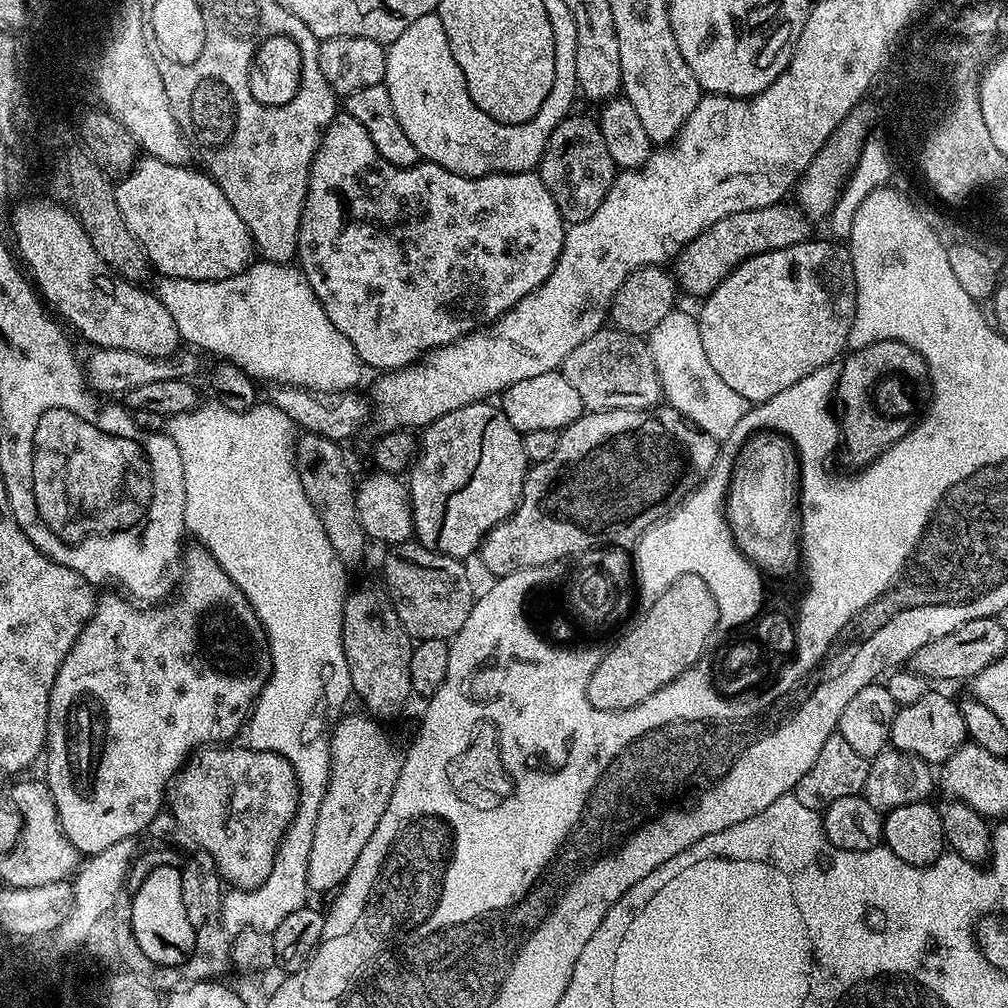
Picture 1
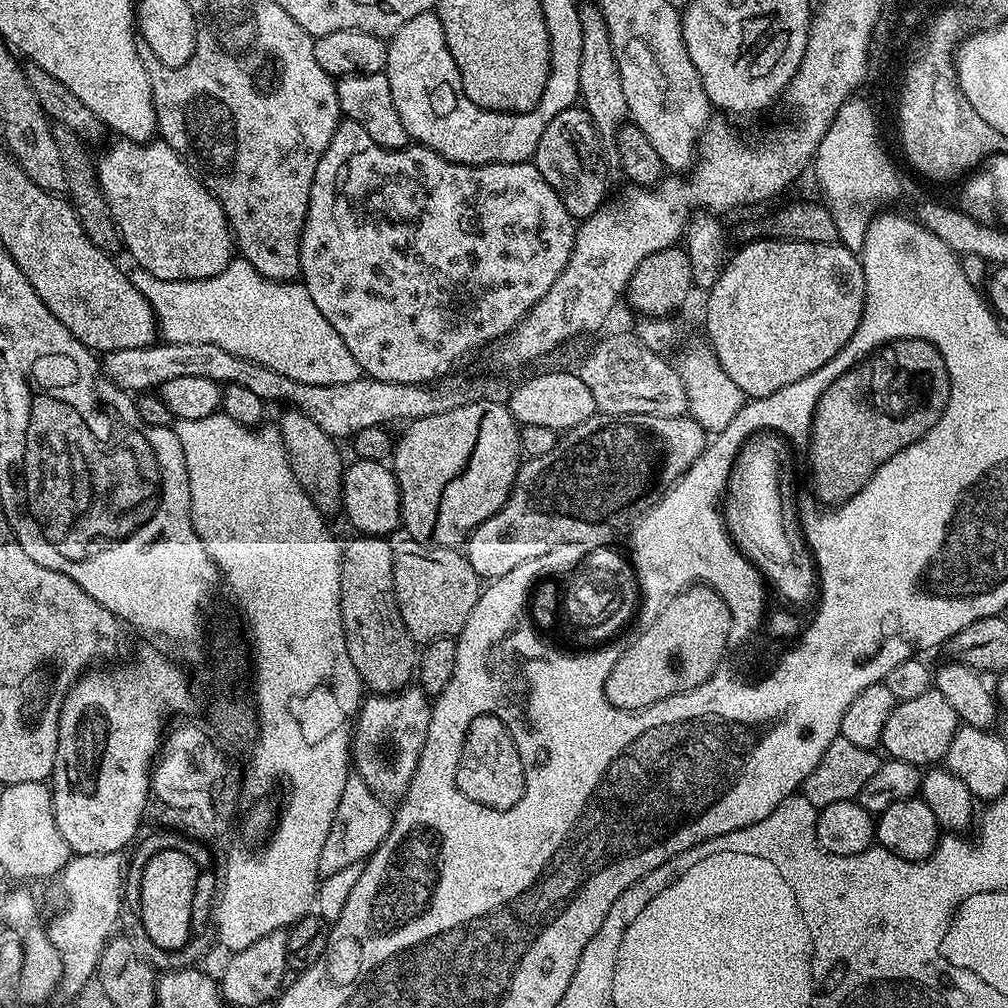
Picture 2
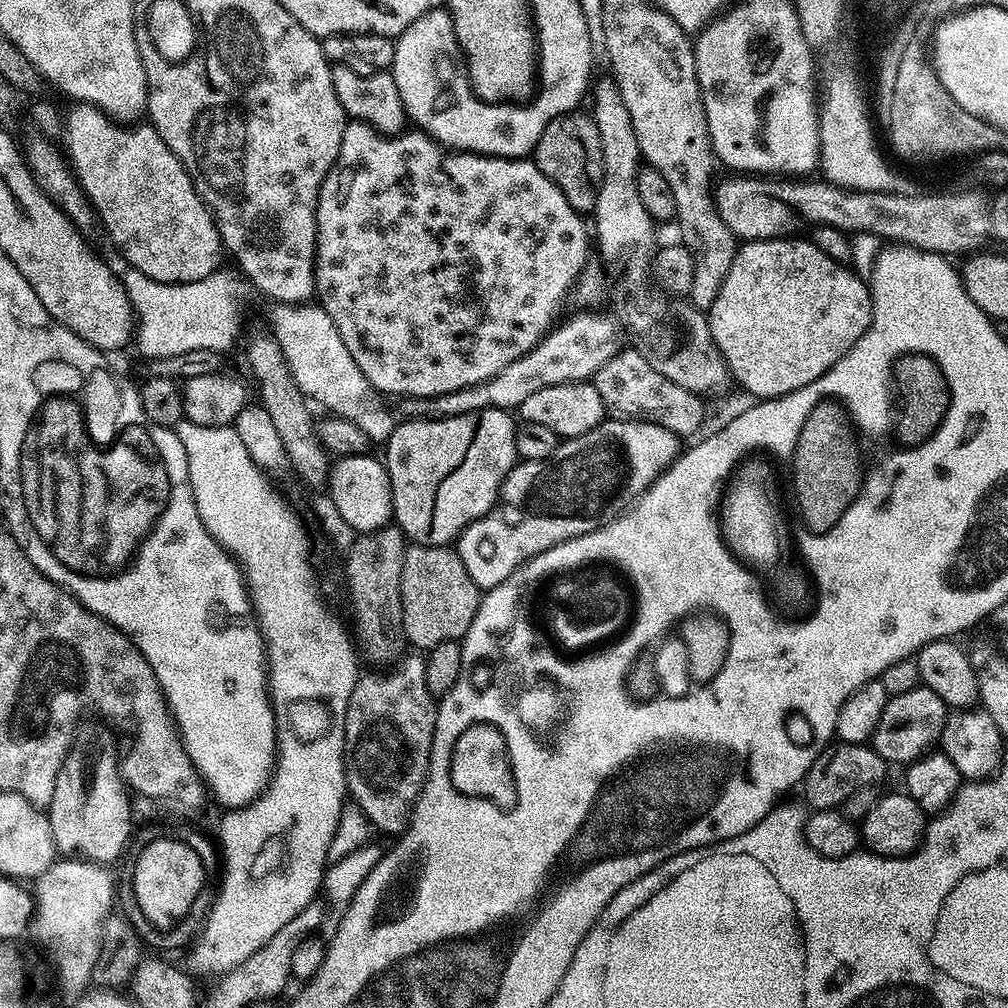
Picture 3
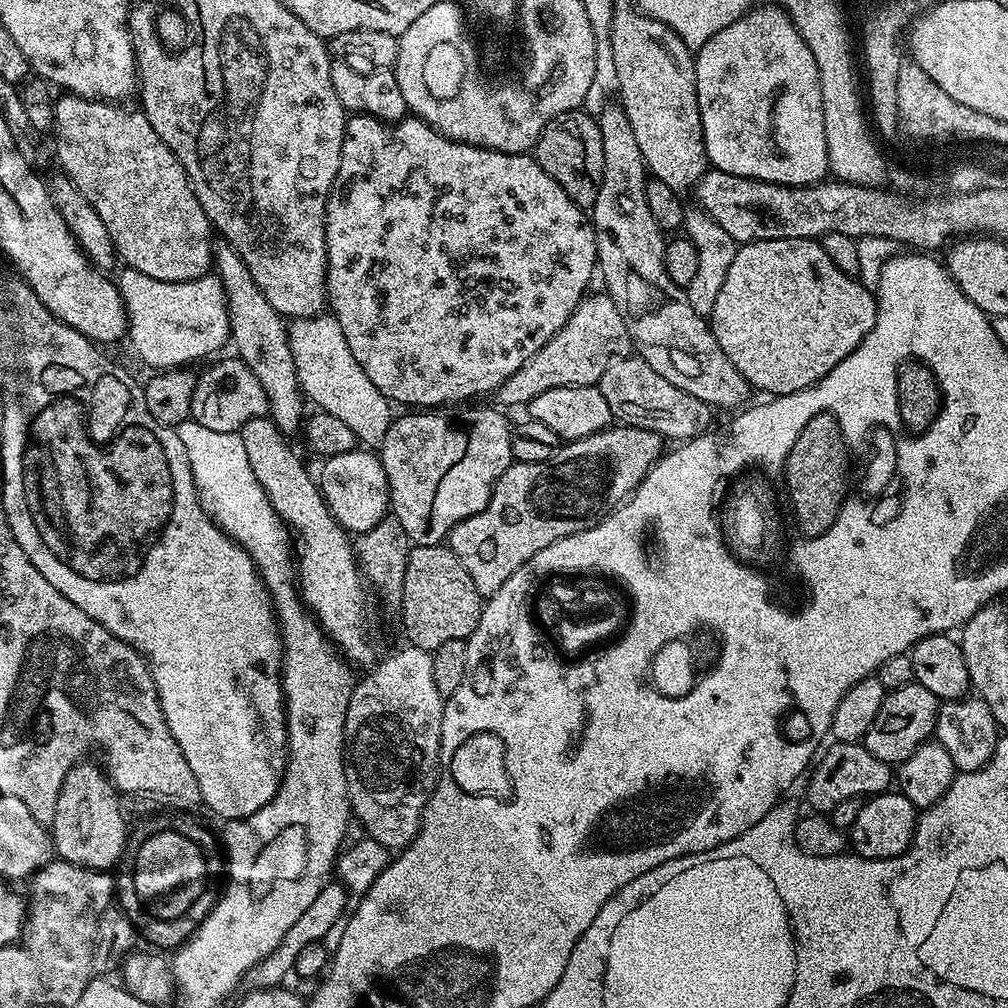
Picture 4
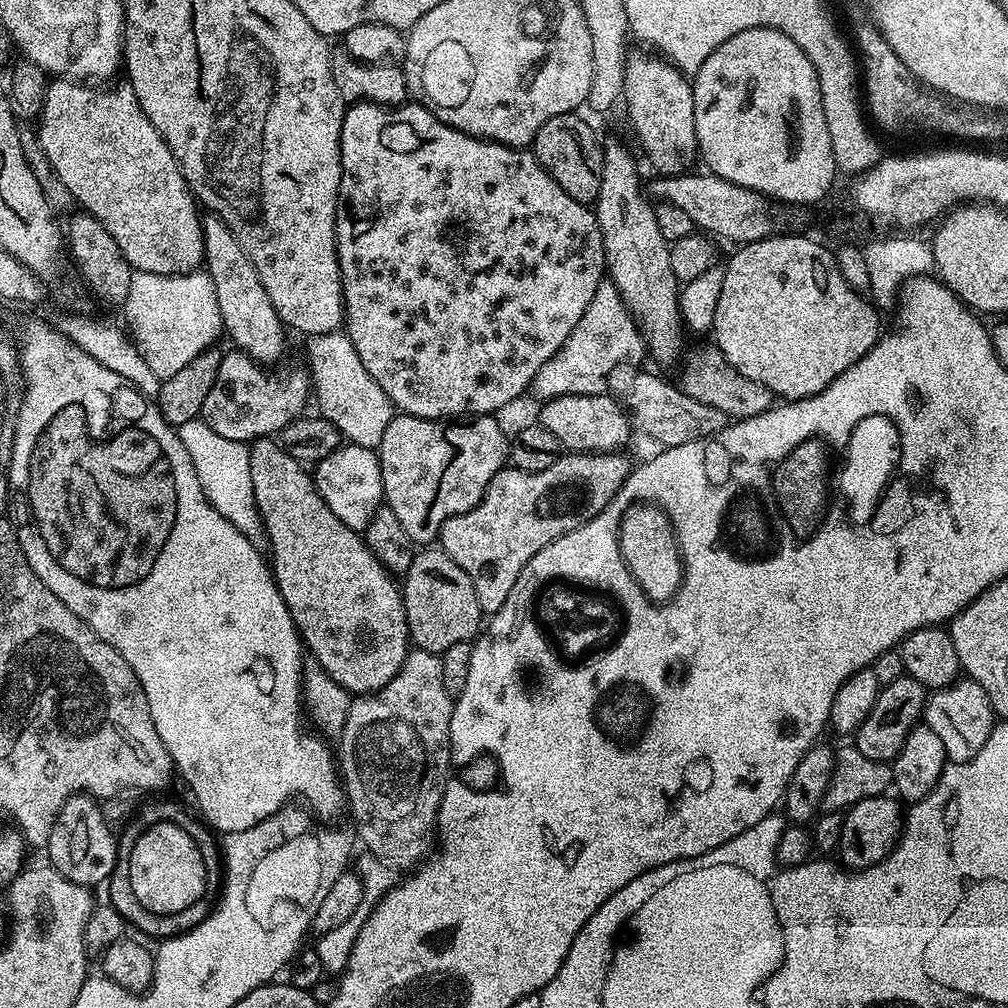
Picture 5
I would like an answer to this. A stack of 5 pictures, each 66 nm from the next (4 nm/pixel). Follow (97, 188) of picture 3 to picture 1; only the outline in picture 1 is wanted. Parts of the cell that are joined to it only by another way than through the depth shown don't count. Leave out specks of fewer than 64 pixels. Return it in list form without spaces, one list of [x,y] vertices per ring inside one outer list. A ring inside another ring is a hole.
[[[151,158],[137,159],[135,161],[135,163],[133,163],[131,165],[131,167],[129,167],[127,169],[127,171],[125,171],[123,173],[123,175],[121,175],[119,177],[118,183],[115,185],[115,188],[114,188],[115,200],[118,204],[118,210],[121,212],[121,216],[125,220],[126,226],[129,228],[130,234],[135,239],[137,239],[138,242],[141,244],[142,250],[145,252],[146,256],[148,257],[149,265],[151,265],[151,267],[153,269],[155,269],[155,271],[156,271],[156,268],[157,268],[157,270],[160,271],[159,275],[161,277],[175,278],[177,280],[225,280],[226,278],[230,278],[234,274],[238,274],[239,272],[244,271],[244,269],[247,268],[249,264],[253,263],[253,260],[254,260],[254,245],[252,243],[252,236],[248,232],[248,227],[246,226],[246,222],[242,222],[242,218],[238,218],[238,210],[234,210],[234,206],[230,206],[230,202],[227,200],[226,194],[222,194],[222,190],[219,188],[218,185],[216,185],[213,182],[211,176],[208,175],[207,171],[199,170],[200,172],[195,172],[194,169],[188,168],[188,167],[189,166],[185,166],[184,164],[171,164],[170,162],[162,162],[161,160],[153,160]]]

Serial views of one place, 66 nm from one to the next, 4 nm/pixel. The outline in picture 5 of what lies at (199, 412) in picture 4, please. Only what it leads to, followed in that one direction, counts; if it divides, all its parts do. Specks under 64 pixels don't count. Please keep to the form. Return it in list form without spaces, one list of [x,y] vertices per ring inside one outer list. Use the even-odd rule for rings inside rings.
[[[239,350],[224,352],[222,366],[218,366],[218,378],[214,378],[214,386],[210,386],[210,394],[206,394],[206,402],[202,419],[214,430],[214,434],[222,434],[222,438],[251,442],[261,438],[280,434],[292,420],[305,415],[304,407],[310,404],[312,382],[307,371],[292,372],[289,376],[267,376],[265,369],[250,359],[245,352]]]

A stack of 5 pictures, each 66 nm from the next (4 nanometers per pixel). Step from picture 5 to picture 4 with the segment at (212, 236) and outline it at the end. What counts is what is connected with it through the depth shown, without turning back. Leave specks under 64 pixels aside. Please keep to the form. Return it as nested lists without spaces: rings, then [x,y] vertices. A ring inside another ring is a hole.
[[[221,243],[214,252],[214,275],[224,287],[224,297],[228,303],[228,330],[231,343],[236,343],[235,355],[262,382],[266,390],[268,413],[278,430],[285,434],[299,433],[306,420],[304,404],[306,397],[300,391],[300,379],[294,366],[294,356],[288,346],[288,334],[285,317],[270,306],[266,294],[250,278],[246,262],[229,244]]]

